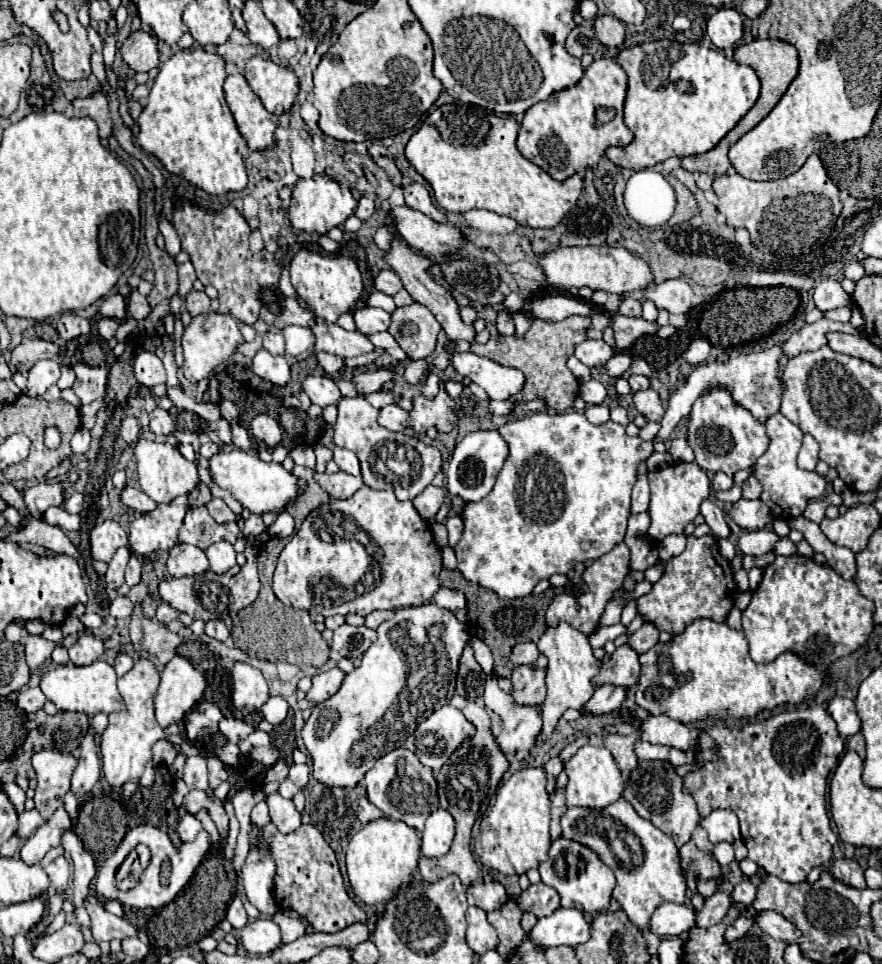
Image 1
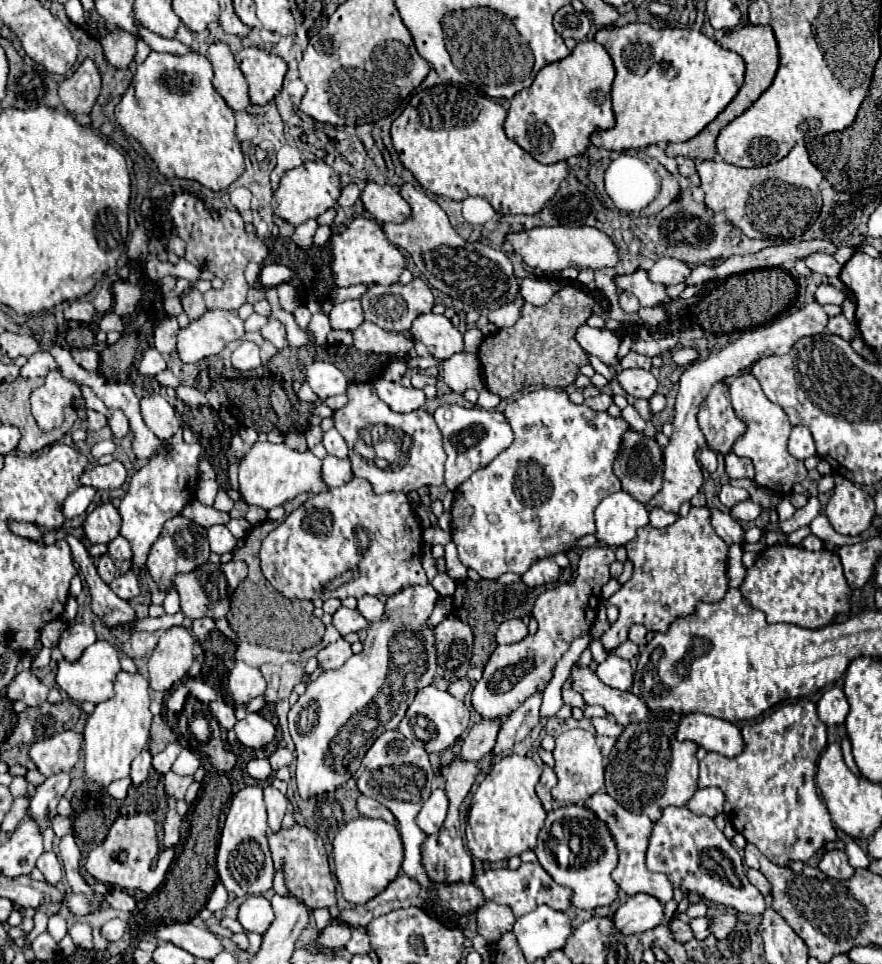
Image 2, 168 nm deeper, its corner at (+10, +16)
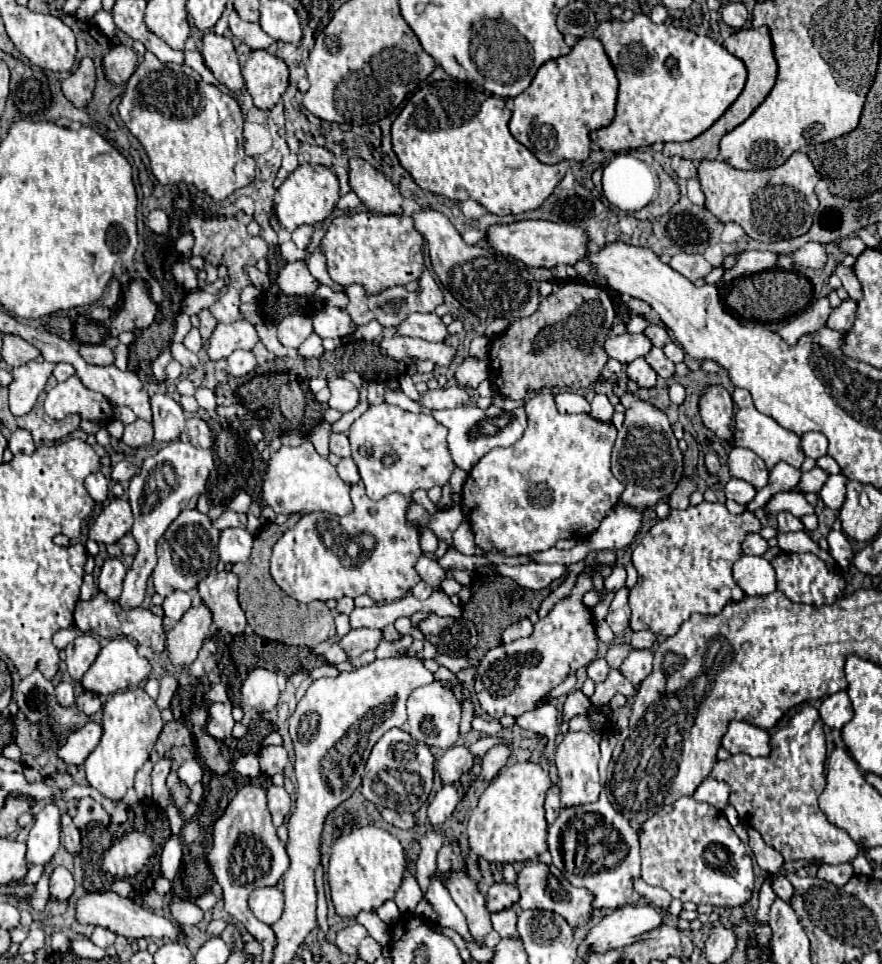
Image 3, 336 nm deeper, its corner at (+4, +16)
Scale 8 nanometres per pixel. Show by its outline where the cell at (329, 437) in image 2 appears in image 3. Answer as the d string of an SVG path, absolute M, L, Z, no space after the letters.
M331 434L331 440L329 440L329 450L331 450L333 454L337 454L339 458L351 456L349 438L347 438L345 434Z

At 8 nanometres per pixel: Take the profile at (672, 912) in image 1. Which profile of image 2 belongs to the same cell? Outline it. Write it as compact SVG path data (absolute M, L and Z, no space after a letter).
M635 894L613 914L615 928L623 936L635 936L657 928L663 922L663 904L649 894Z

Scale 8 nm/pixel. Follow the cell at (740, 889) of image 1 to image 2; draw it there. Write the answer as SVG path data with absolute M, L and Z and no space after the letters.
M749 870L749 872L747 872L747 878L749 878L749 882L751 882L763 896L769 896L769 894L771 894L771 884L769 884L769 880L767 880L759 870Z

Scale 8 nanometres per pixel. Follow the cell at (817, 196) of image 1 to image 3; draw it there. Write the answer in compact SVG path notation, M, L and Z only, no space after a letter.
M793 152L791 158L773 170L737 170L723 160L703 160L699 164L699 180L705 194L707 210L721 222L737 222L747 236L759 242L779 242L803 236L819 208L815 184L817 170L805 152Z

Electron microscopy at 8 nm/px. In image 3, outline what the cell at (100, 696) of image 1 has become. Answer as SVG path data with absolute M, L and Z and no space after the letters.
M127 638L109 640L87 674L81 678L81 686L87 692L109 696L117 690L137 686L151 674L151 666L141 658L135 646Z

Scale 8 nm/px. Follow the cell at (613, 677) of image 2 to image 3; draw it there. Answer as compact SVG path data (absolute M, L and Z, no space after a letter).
M633 650L621 664L619 672L633 684L639 686L651 672L653 656L649 650Z

